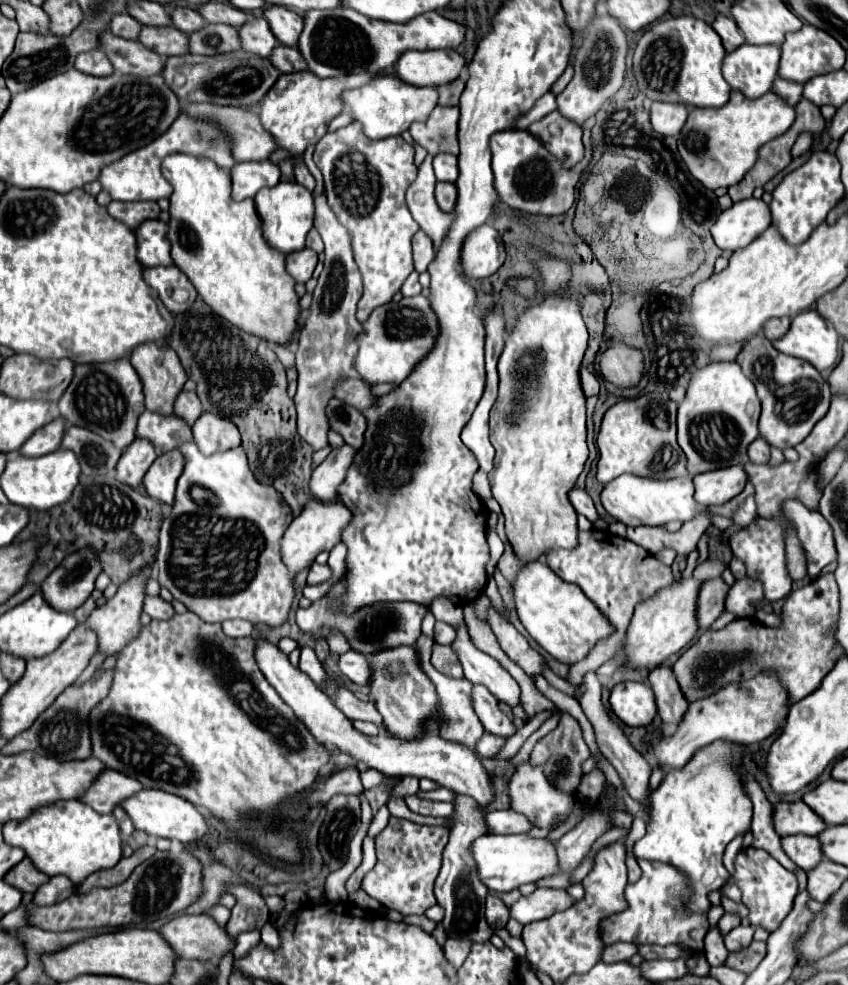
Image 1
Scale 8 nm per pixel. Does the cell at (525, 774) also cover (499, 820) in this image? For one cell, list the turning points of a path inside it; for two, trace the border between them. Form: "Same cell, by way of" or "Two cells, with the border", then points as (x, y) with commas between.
Two cells, with the border (510, 807), (514, 811), (517, 811), (518, 813), (525, 815), (525, 818), (528, 818), (529, 822), (533, 823), (533, 826)

